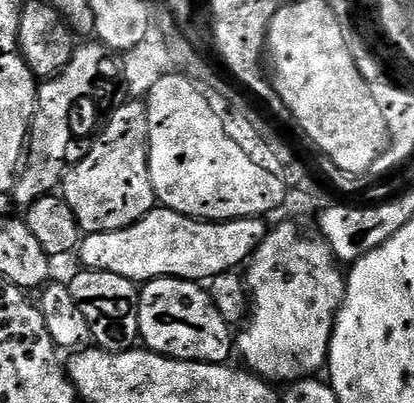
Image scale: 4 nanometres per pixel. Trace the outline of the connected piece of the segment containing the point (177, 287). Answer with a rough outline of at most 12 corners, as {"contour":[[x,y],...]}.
{"contour":[[204,285],[140,287],[140,341],[185,362],[230,361]]}

